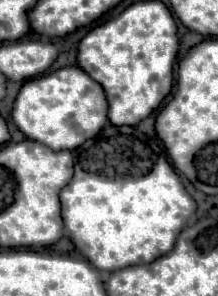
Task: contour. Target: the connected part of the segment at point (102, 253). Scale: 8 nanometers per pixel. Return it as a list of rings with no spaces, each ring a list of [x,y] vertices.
[[[107,124],[97,138],[73,150],[73,156],[75,176],[59,194],[63,222],[75,248],[97,270],[143,266],[173,250],[177,234],[197,204],[169,164],[157,136],[133,126]]]

